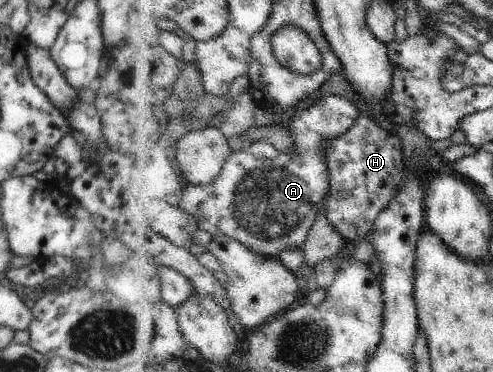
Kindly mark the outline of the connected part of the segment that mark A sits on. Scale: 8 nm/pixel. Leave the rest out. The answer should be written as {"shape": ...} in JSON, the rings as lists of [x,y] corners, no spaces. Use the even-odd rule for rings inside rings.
{"shape":[[[326,95],[310,108],[297,113],[290,121],[291,134],[295,138],[295,148],[278,158],[254,156],[250,150],[235,152],[224,167],[220,178],[210,186],[189,185],[180,203],[187,213],[199,218],[201,230],[216,236],[229,236],[240,241],[246,248],[256,254],[267,256],[270,260],[284,261],[287,250],[300,250],[308,242],[312,227],[316,226],[320,217],[320,203],[331,194],[331,167],[328,150],[334,143],[352,130],[359,121],[362,112],[360,107],[346,99],[344,95]]]}

